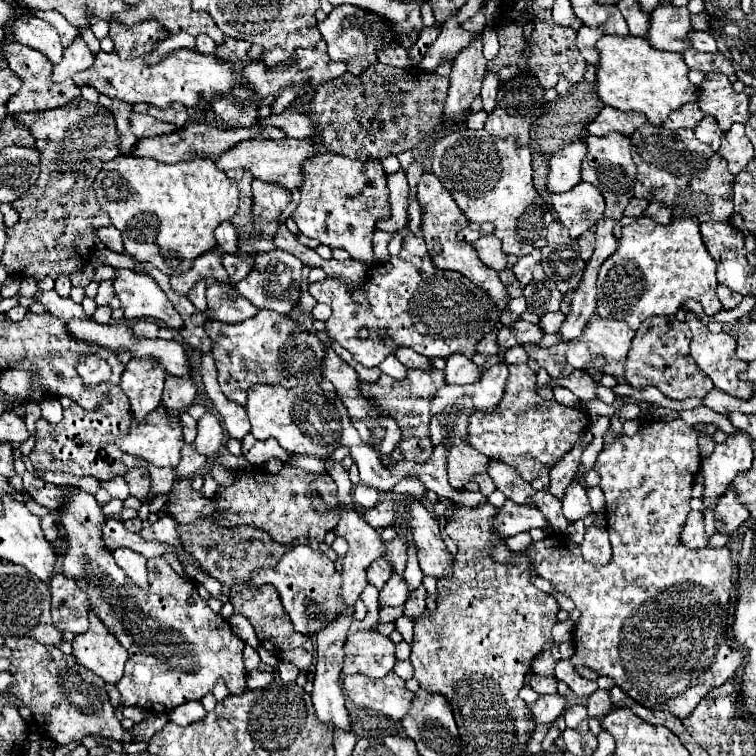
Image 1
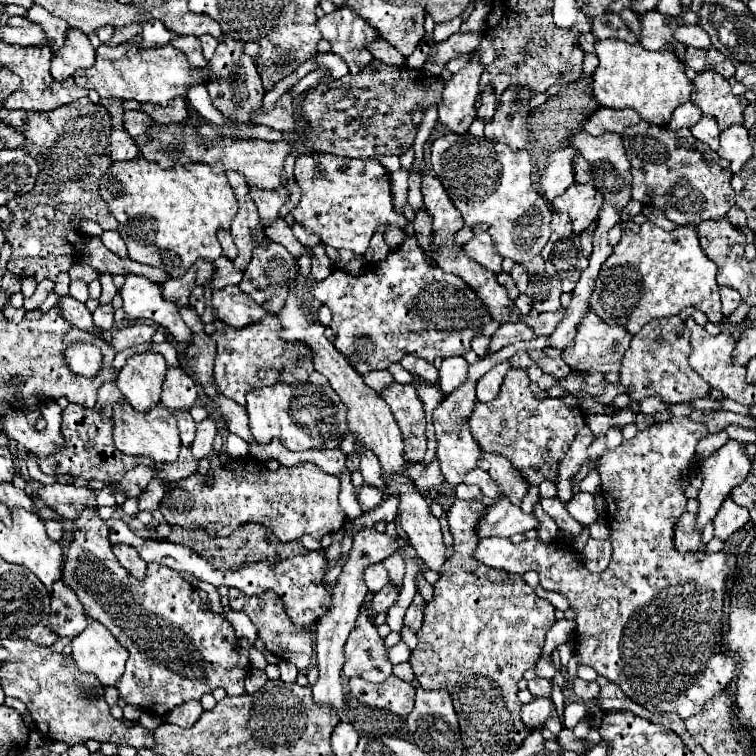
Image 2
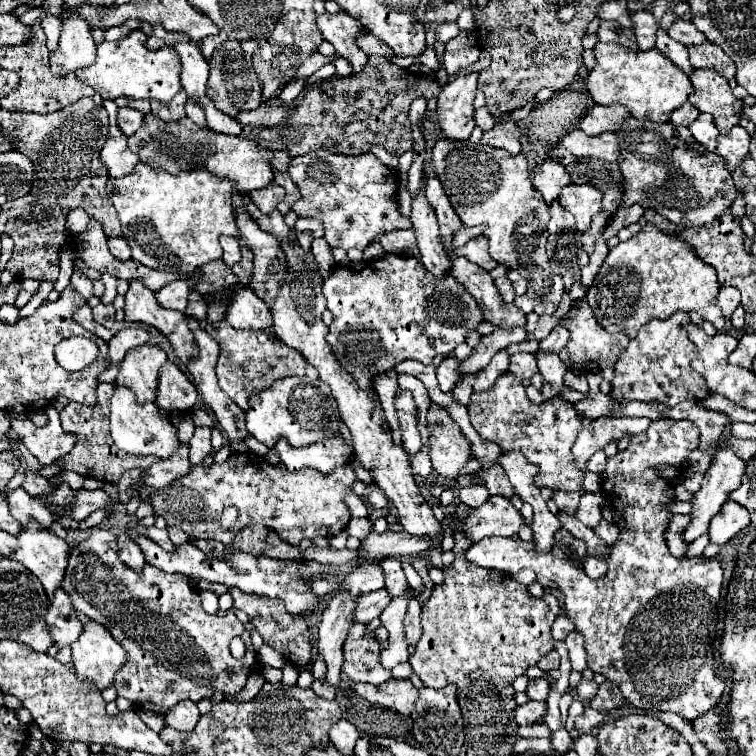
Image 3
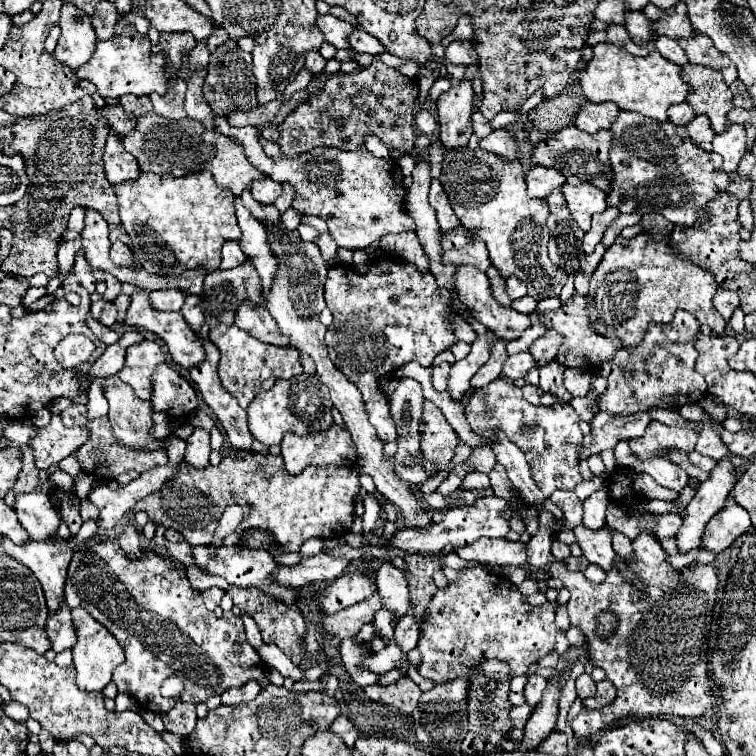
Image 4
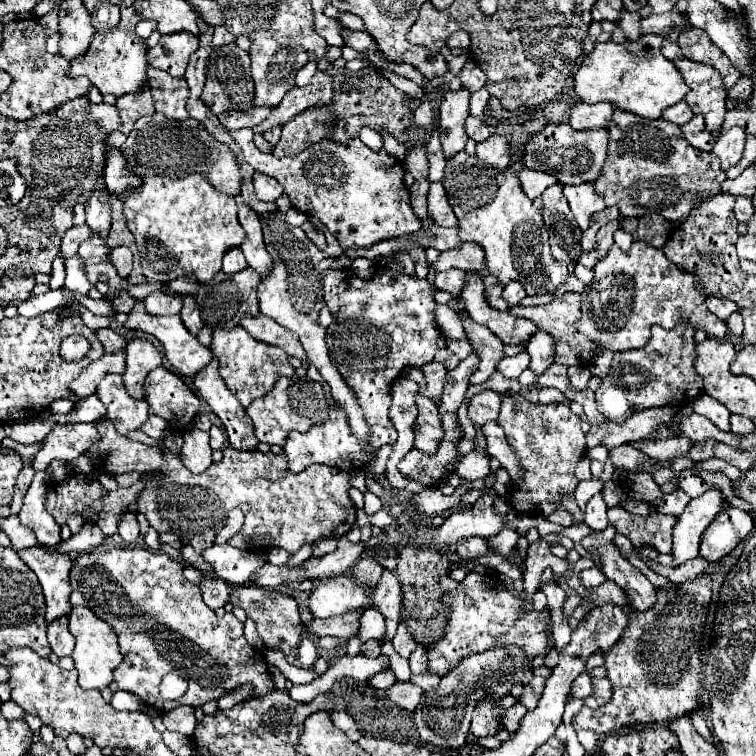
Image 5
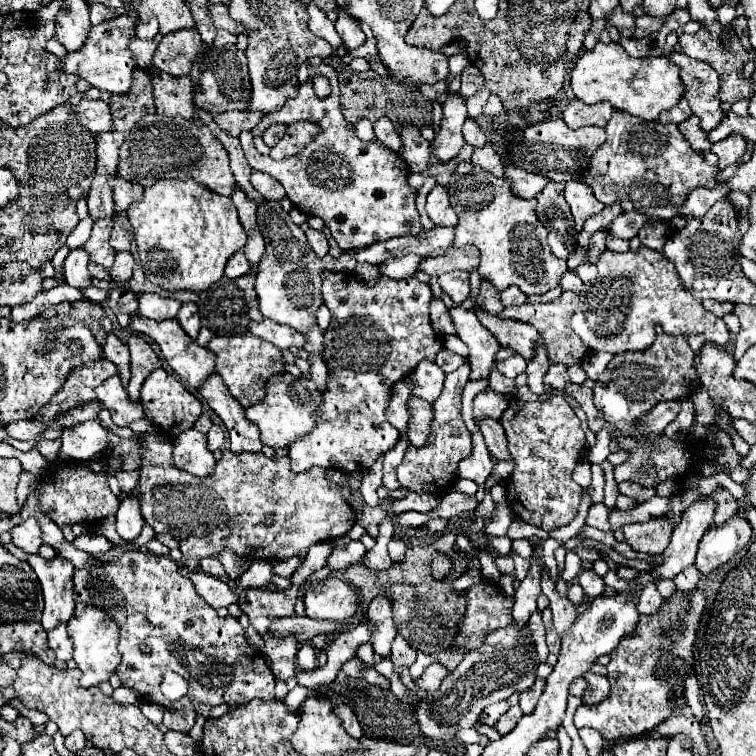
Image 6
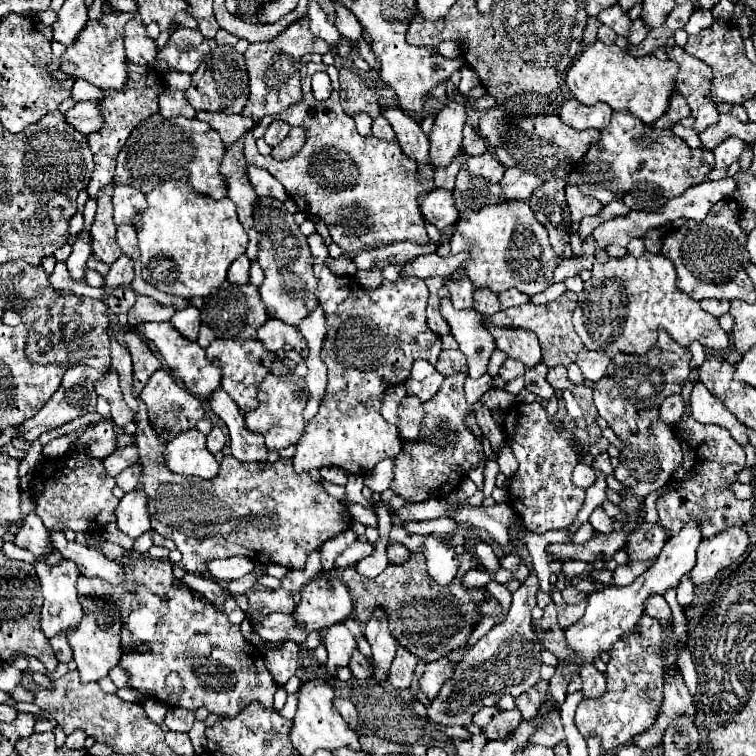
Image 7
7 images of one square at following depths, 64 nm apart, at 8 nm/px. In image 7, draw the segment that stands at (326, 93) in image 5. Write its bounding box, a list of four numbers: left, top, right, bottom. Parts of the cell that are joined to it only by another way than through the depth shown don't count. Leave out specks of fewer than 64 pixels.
[244,62,432,254]

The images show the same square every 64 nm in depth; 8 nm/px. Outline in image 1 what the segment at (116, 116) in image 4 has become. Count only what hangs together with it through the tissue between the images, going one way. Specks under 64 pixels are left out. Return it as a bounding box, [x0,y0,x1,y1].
[130,112,176,138]

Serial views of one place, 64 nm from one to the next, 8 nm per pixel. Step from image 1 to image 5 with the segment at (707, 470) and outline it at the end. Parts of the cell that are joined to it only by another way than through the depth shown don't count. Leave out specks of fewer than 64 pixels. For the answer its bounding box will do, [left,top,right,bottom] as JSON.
[674,486,724,566]

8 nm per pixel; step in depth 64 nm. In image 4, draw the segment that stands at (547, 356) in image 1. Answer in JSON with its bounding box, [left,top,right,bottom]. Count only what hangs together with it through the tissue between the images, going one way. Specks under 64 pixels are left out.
[538,360,572,398]

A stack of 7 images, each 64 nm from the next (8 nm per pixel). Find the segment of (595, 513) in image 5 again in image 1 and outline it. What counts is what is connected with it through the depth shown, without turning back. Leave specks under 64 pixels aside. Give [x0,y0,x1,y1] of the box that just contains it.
[562,480,590,522]

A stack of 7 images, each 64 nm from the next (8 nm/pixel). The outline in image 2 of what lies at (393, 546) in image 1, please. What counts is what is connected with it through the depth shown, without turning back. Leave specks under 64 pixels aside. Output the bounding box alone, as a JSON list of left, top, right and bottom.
[384,552,404,584]

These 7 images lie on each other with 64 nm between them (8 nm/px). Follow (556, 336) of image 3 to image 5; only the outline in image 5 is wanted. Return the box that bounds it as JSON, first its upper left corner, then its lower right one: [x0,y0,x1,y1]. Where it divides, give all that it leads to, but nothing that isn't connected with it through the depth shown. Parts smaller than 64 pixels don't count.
[526,332,554,376]

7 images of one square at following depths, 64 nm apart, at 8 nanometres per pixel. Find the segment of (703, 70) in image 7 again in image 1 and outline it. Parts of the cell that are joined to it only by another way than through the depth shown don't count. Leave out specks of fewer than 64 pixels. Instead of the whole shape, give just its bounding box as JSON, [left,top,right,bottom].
[698,74,750,132]

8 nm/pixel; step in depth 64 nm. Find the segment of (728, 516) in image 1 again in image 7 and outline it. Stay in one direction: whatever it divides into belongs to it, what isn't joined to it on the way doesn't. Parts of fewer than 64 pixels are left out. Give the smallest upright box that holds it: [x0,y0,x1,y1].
[690,526,748,584]

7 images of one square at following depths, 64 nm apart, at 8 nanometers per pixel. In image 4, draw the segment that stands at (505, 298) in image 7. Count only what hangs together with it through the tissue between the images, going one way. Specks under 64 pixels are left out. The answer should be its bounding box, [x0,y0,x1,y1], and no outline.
[506,276,526,298]

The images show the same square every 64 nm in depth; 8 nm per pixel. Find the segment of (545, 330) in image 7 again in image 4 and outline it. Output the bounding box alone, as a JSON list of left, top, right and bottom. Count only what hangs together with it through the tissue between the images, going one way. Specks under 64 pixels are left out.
[542,294,622,370]

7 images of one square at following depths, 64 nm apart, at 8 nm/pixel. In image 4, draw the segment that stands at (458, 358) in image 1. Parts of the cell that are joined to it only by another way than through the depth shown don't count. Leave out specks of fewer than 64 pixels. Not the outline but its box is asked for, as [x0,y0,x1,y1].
[432,362,450,392]

